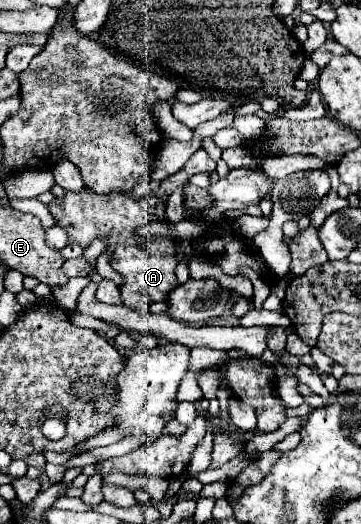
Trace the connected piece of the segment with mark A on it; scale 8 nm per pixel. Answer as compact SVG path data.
M84 187L84 191L80 191L80 193L66 191L66 195L62 199L52 199L48 203L48 211L56 219L56 225L66 229L68 243L76 243L82 249L86 249L92 239L106 237L106 227L112 227L110 237L106 239L106 245L108 245L106 251L110 255L110 265L114 267L114 271L118 271L124 277L124 285L120 289L122 291L122 301L124 301L126 307L132 307L134 311L140 311L142 315L148 315L152 303L164 301L170 295L170 291L174 291L180 285L178 279L176 279L176 273L174 273L176 265L178 265L178 261L176 261L176 243L172 243L172 253L162 253L162 251L156 251L156 249L142 249L138 245L138 235L132 229L132 227L146 227L152 221L166 221L166 215L162 213L164 209L166 209L166 197L146 195L142 199L134 199L130 193L122 193L122 191L110 191L108 195L96 195L94 191L88 191L88 187Z

